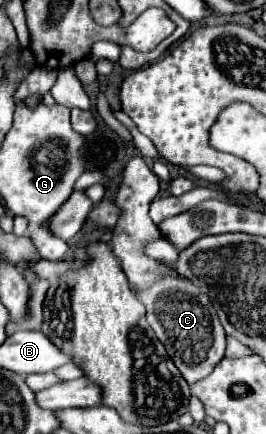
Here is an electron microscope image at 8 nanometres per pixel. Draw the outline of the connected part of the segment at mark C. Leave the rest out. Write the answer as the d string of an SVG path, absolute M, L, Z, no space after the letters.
M140 155L132 157L126 163L124 181L122 181L118 197L116 197L118 207L122 209L122 217L118 219L118 225L114 227L116 237L112 241L112 249L122 263L122 269L130 281L132 289L142 299L142 303L146 307L148 323L154 329L158 341L162 341L162 345L166 347L174 365L180 369L180 373L192 385L194 381L208 377L212 373L214 365L224 357L226 333L222 333L222 325L216 315L214 303L198 285L194 285L190 279L180 277L174 269L162 265L160 261L156 261L144 253L144 247L150 241L160 239L158 225L154 225L148 217L150 203L158 195L158 189L160 189L158 177L150 171L146 159Z

